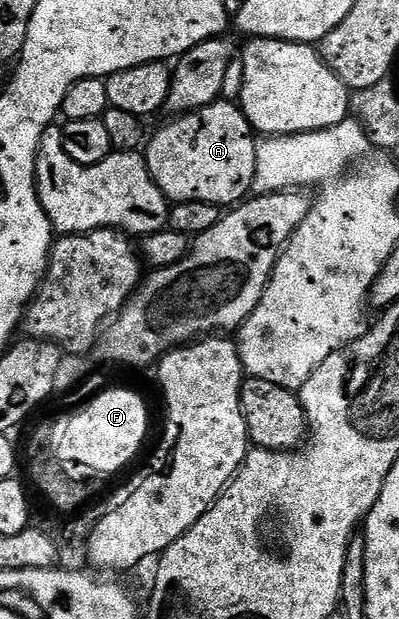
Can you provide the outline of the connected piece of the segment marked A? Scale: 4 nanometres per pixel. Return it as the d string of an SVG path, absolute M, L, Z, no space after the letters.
M221 98L210 106L199 108L196 112L177 115L165 128L158 129L153 136L151 133L146 144L148 169L154 182L164 191L169 201L197 200L221 206L235 206L252 192L257 137L254 135L252 123L244 117L243 107L239 103L227 104L226 100Z

